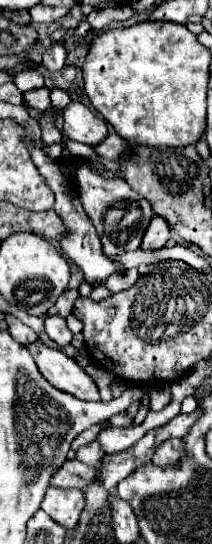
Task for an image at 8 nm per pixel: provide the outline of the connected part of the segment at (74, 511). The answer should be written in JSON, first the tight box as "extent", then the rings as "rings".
{"extent":[41,487,85,527],"rings":[[[51,487],[45,493],[45,499],[41,503],[41,509],[59,525],[63,527],[75,527],[79,521],[79,515],[85,507],[85,495],[79,489],[59,489]]]}

